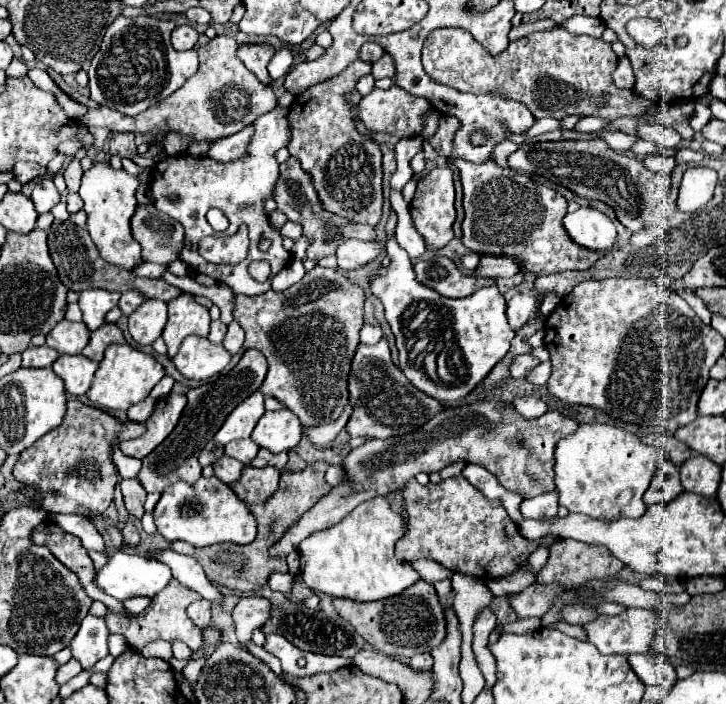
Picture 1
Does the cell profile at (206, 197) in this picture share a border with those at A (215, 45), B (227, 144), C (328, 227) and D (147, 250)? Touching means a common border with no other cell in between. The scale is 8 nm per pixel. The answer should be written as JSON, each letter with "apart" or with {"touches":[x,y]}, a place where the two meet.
{"A":{"touches":[264,113]},"B":{"touches":[234,158]},"C":{"touches":[277,181]},"D":{"touches":[177,222]}}

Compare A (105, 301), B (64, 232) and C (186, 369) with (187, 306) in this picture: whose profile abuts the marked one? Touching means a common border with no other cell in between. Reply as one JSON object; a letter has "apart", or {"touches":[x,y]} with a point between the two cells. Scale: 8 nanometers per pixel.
{"A":"apart","B":{"touches":[175,297]},"C":{"touches":[184,338]}}

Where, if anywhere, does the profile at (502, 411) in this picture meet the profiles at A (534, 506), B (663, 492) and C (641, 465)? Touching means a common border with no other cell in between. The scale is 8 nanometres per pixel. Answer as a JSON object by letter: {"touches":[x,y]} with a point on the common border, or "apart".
{"A":{"touches":[540,494]},"B":"apart","C":{"touches":[555,459]}}

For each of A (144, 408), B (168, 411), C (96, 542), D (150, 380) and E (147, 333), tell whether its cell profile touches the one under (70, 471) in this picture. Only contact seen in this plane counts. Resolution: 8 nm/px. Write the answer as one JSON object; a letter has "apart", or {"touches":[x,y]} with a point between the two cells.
{"A":{"touches":[135,421]},"B":{"touches":[135,437]},"C":{"touches":[73,513]},"D":{"touches":[100,408]},"E":"apart"}

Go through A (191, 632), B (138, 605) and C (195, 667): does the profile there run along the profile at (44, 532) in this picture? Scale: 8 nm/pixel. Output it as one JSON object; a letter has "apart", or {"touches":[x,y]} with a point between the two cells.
{"A":{"touches":[121,613]},"B":{"touches":[125,609]},"C":"apart"}

